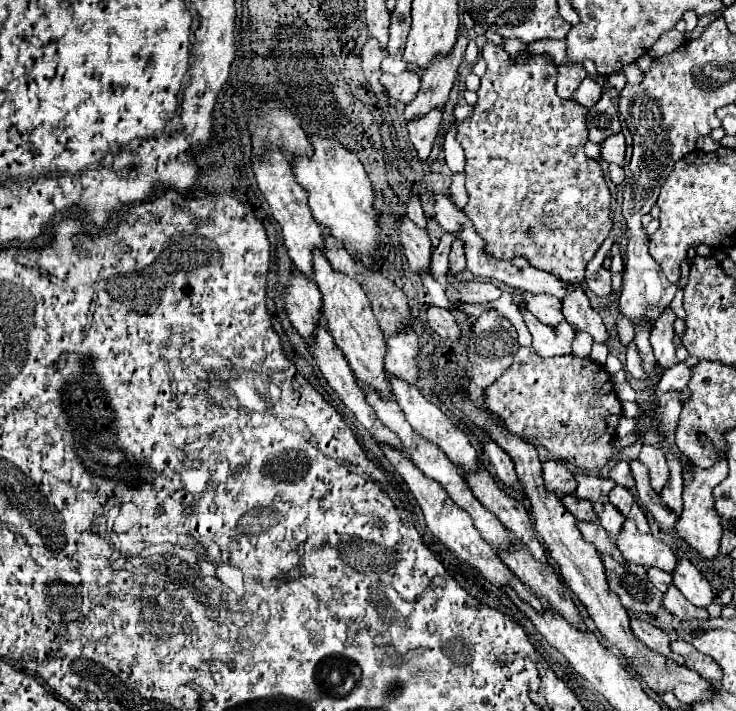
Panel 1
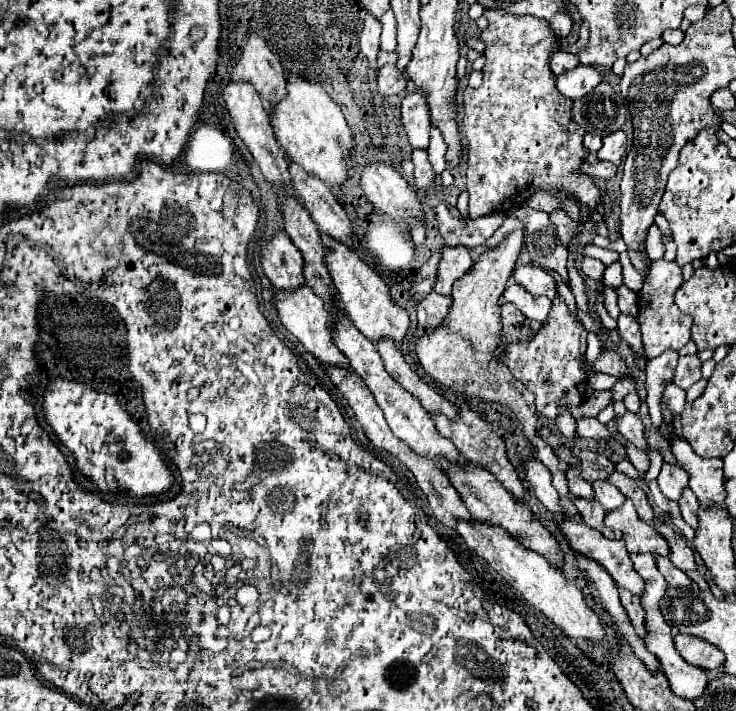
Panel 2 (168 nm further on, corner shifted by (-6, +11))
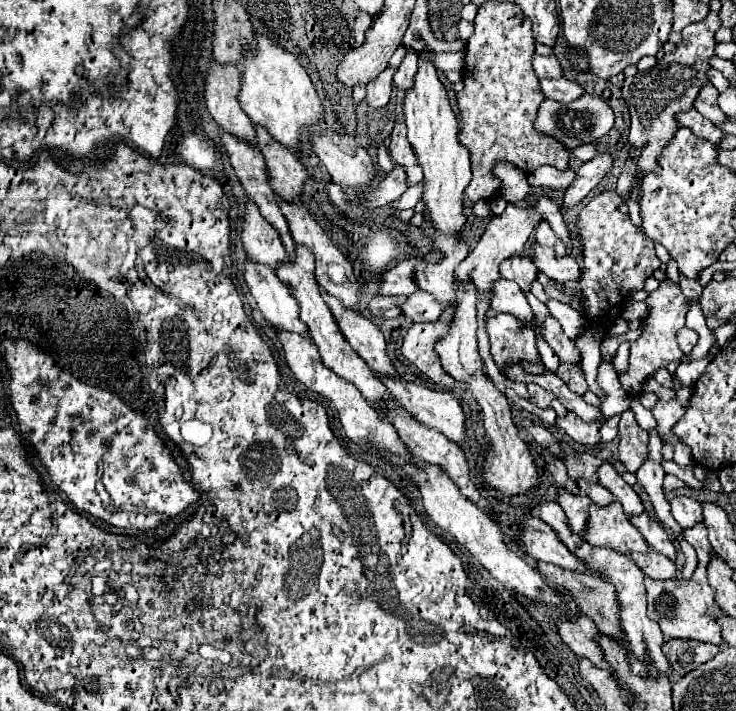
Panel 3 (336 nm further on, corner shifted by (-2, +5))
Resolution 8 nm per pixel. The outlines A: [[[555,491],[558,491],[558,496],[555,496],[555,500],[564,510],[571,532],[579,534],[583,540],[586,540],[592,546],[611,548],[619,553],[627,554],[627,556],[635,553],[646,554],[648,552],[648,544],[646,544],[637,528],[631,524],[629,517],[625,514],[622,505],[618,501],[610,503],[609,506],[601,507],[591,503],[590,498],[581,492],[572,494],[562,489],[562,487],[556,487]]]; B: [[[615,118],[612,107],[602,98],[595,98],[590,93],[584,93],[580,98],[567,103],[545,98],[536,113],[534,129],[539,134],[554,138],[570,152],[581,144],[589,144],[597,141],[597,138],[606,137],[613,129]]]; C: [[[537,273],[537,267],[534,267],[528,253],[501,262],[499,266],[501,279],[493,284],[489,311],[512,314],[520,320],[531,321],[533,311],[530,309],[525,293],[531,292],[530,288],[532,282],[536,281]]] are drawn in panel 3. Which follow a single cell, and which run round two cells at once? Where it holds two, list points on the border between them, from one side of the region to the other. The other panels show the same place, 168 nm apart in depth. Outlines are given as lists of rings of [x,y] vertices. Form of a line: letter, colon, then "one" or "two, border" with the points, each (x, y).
A: two, border (591, 503), (587, 509), (585, 527), (579, 535)
B: one
C: two, border (501, 278), (513, 280), (525, 292)

